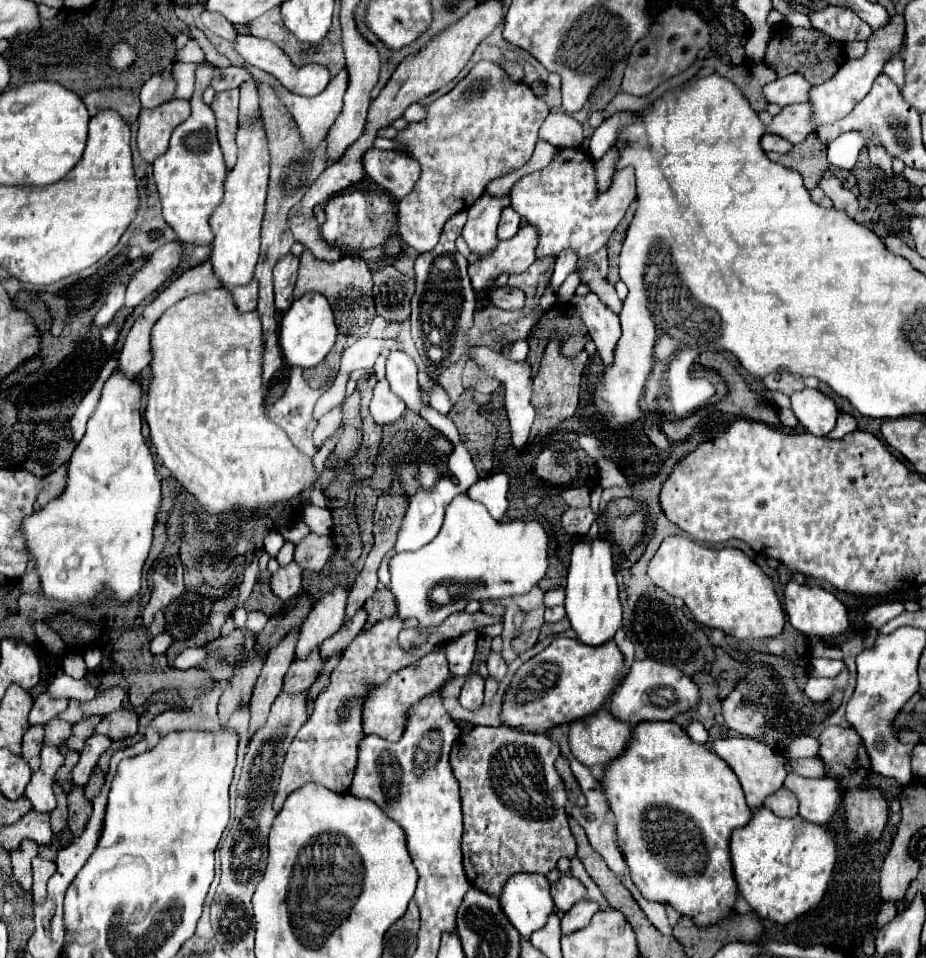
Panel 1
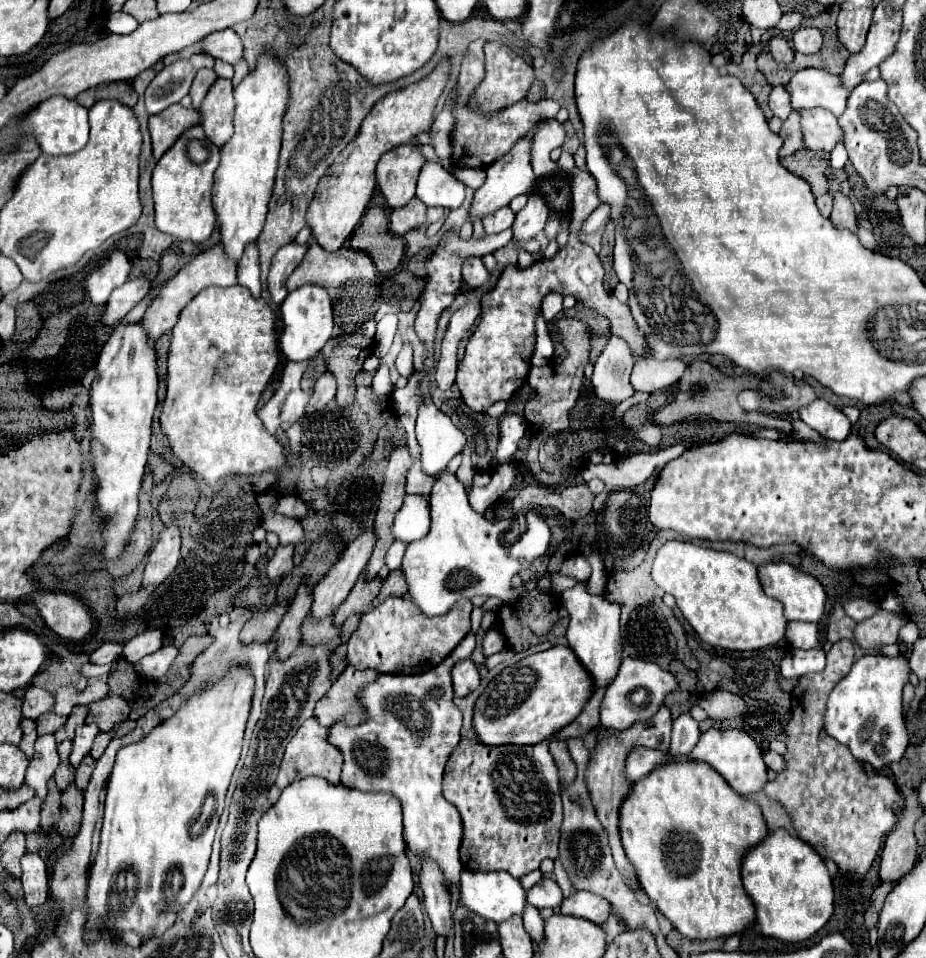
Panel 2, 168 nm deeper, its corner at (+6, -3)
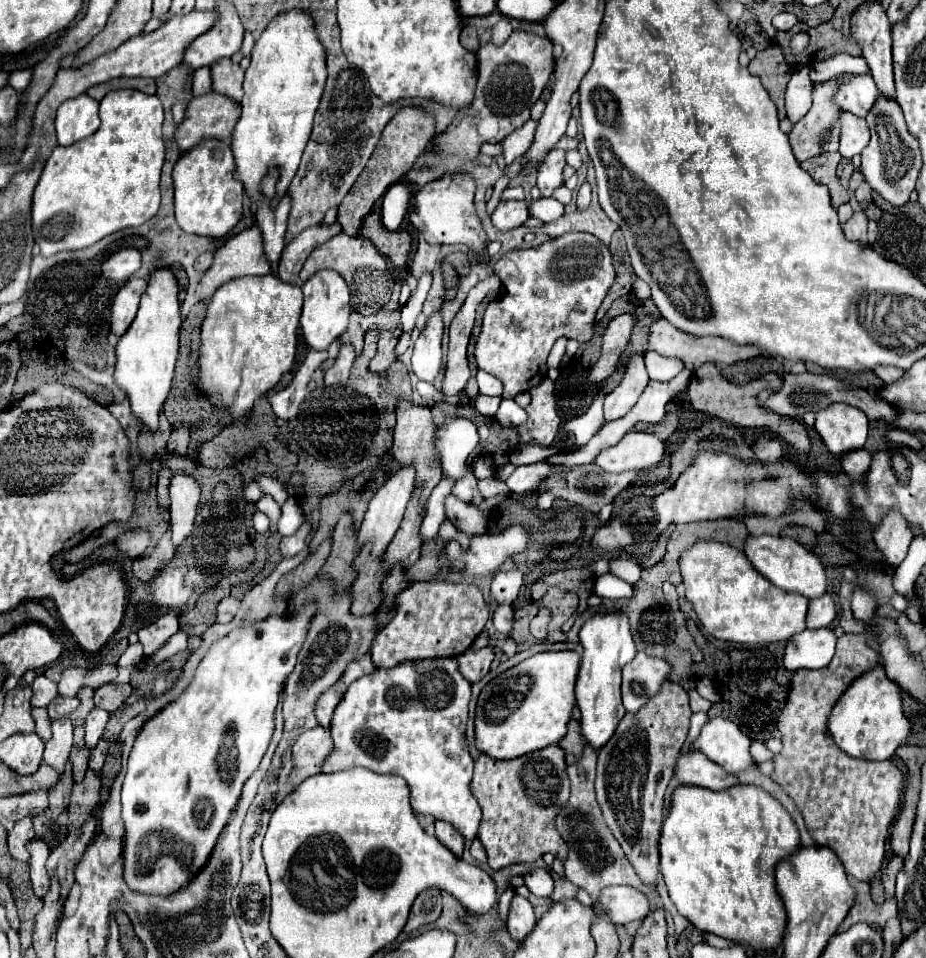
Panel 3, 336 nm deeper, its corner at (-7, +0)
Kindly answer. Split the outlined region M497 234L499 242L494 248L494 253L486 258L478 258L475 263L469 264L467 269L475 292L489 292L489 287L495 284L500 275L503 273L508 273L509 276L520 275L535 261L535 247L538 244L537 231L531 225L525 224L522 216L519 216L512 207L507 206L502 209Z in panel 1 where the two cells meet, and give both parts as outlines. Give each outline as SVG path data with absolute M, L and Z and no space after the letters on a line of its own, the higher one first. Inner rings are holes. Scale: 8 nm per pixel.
M504 207L497 228L498 239L502 241L512 239L523 223L522 216L519 216L512 207Z
M525 223L521 224L521 228L512 239L499 240L498 245L494 248L494 253L486 258L478 258L475 263L469 264L467 270L474 291L489 292L489 287L495 284L496 279L503 273L508 273L509 276L524 273L535 261L536 244L538 244L537 231Z

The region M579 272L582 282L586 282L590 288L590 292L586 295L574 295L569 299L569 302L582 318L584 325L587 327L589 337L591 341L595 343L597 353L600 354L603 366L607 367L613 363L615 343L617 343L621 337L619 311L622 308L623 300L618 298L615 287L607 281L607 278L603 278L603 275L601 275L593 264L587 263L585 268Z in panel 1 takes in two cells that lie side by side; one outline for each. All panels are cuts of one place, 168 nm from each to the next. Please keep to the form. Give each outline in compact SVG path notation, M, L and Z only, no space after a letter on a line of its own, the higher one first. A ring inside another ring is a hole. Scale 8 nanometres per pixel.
M587 263L585 268L579 272L582 282L586 282L590 288L590 292L595 293L606 306L610 307L611 311L619 314L623 300L618 298L615 287L607 281L607 278L603 278L603 275L601 275L597 268L591 263Z
M595 293L574 295L569 299L587 327L591 341L595 343L597 353L607 367L613 363L615 343L621 337L619 314L611 311Z

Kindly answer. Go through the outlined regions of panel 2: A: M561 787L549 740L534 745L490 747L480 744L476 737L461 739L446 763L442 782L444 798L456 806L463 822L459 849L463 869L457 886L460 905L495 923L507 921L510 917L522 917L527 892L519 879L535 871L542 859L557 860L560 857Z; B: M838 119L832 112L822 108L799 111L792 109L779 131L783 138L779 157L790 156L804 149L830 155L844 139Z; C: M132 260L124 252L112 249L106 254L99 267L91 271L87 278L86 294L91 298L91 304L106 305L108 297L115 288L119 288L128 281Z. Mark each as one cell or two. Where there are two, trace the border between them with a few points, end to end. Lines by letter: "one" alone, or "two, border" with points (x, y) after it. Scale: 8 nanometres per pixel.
A: two, border (463, 869), (466, 868), (473, 871), (501, 870), (518, 879)
B: two, border (799, 111), (802, 141), (805, 148)
C: one

